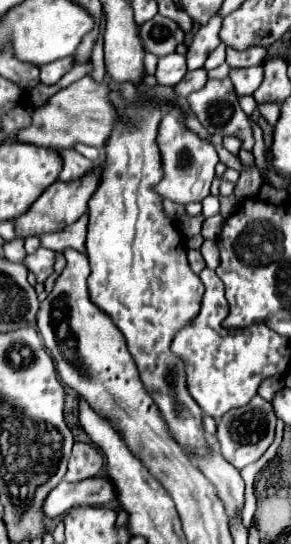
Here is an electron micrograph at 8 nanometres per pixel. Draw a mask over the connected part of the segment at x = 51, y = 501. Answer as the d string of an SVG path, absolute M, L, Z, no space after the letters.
M93 476L81 482L61 482L51 496L47 496L47 504L43 512L47 518L57 518L67 514L75 506L101 506L117 498L115 484L103 476Z

